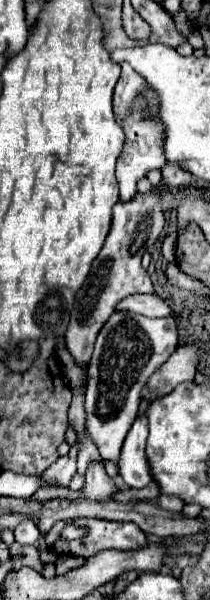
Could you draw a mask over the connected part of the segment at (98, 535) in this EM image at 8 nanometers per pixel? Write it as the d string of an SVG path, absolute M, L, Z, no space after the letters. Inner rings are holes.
M76 518L72 520L76 526L88 526L90 532L80 540L60 540L60 534L66 522L58 522L46 534L46 544L58 554L72 556L92 556L100 550L138 550L146 546L146 534L134 522L110 522L100 518Z

